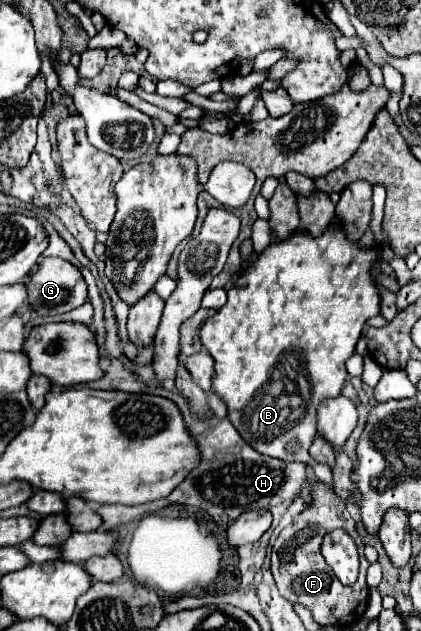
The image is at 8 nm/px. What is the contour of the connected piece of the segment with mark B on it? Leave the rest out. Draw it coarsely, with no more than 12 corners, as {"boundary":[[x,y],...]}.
{"boundary":[[272,243],[200,331],[258,453],[308,463],[382,249]]}

